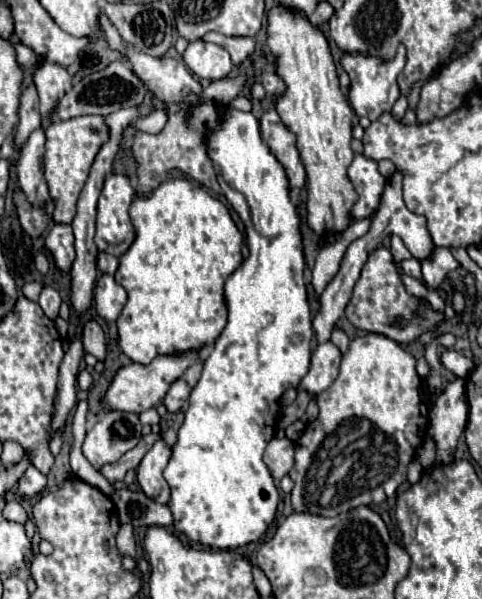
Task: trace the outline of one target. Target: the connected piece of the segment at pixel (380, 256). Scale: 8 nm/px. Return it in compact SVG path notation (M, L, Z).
M377 248L375 252L369 254L369 260L361 270L361 278L355 284L355 290L353 290L351 302L345 308L345 314L349 322L353 322L361 330L383 334L383 336L389 336L391 340L407 344L419 338L421 332L425 330L437 330L439 322L443 320L443 314L433 312L429 304L423 310L423 314L415 314L417 304L419 304L419 298L413 298L407 294L401 282L401 276L395 270L391 252L387 248Z

